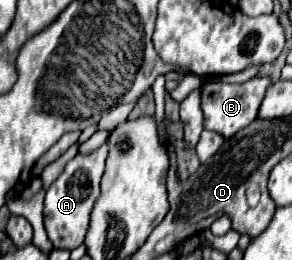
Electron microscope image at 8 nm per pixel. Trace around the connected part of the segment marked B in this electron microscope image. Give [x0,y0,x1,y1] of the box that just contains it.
[201,76,271,139]

